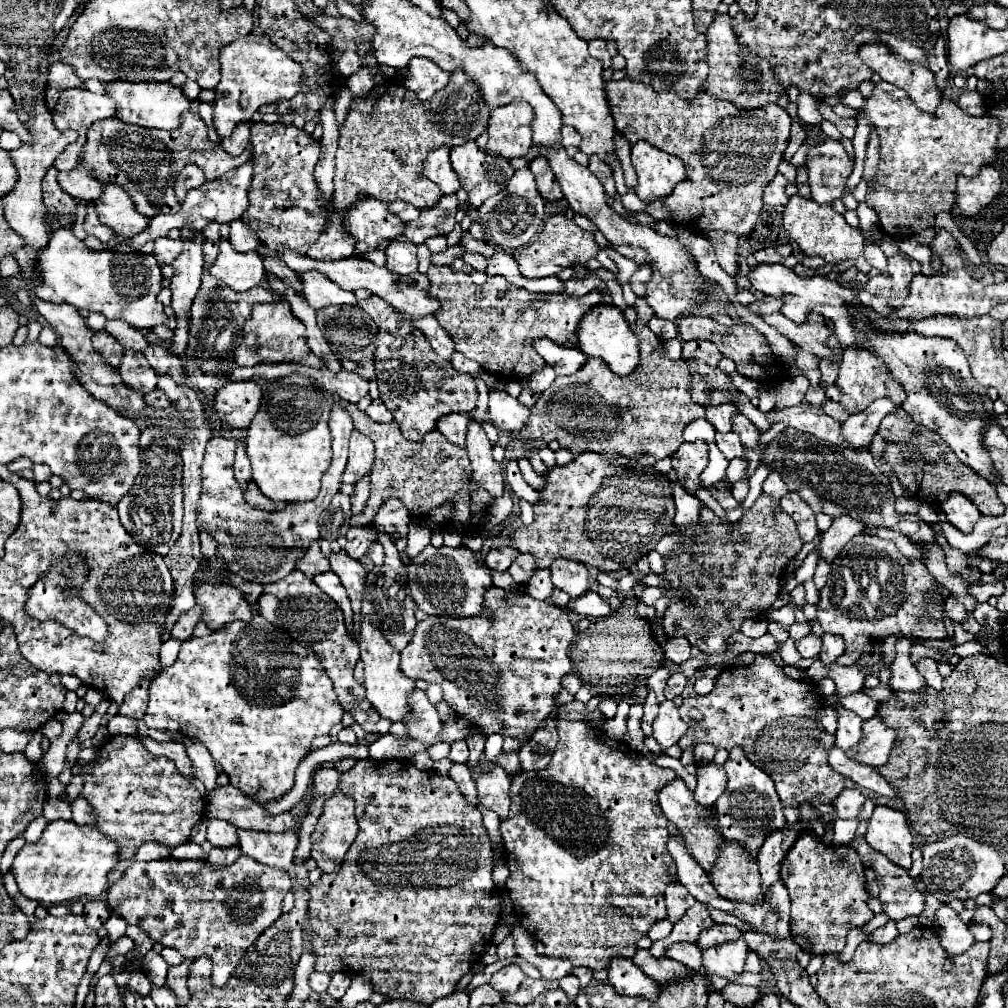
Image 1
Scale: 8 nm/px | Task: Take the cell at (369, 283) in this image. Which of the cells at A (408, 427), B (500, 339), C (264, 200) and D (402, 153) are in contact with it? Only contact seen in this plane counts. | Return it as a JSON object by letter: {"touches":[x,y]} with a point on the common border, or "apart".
{"A":{"touches":[389,304]},"B":{"touches":[432,296]},"C":{"touches":[282,248]},"D":{"touches":[328,260]}}

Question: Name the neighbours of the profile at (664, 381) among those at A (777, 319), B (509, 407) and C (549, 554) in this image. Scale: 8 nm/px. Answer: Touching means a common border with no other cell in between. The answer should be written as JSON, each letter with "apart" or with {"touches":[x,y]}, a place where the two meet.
{"A":"apart","B":{"touches":[525,423]},"C":{"touches":[613,455]}}

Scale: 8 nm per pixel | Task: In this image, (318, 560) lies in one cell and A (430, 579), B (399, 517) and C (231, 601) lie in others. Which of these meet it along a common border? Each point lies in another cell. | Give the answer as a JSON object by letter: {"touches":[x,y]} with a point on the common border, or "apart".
{"A":"apart","B":"apart","C":"apart"}

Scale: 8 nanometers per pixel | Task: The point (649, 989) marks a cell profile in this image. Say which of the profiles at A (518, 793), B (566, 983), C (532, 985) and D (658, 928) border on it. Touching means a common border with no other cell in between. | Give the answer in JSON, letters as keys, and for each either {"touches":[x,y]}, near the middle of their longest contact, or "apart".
{"A":{"touches":[616,956]},"B":"apart","C":"apart","D":"apart"}

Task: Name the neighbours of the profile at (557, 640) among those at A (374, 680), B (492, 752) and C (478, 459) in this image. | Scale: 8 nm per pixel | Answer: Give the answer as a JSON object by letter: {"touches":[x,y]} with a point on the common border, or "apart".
{"A":{"touches":[402,670]},"B":{"touches":[496,733]},"C":"apart"}

